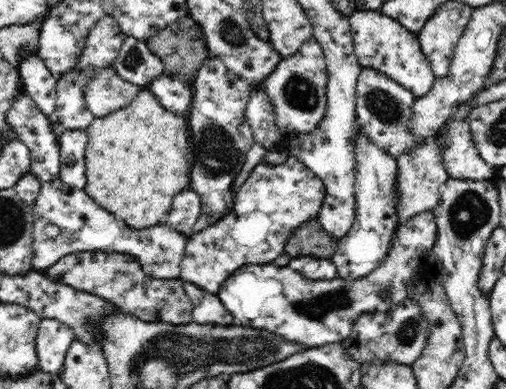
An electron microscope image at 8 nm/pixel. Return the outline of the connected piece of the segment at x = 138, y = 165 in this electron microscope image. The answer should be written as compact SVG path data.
M142 87L126 107L103 118L95 117L86 131L88 143L84 153L85 193L102 208L124 220L124 223L134 229L144 229L165 221L175 196L190 185L188 115L177 114L164 108L152 90Z

